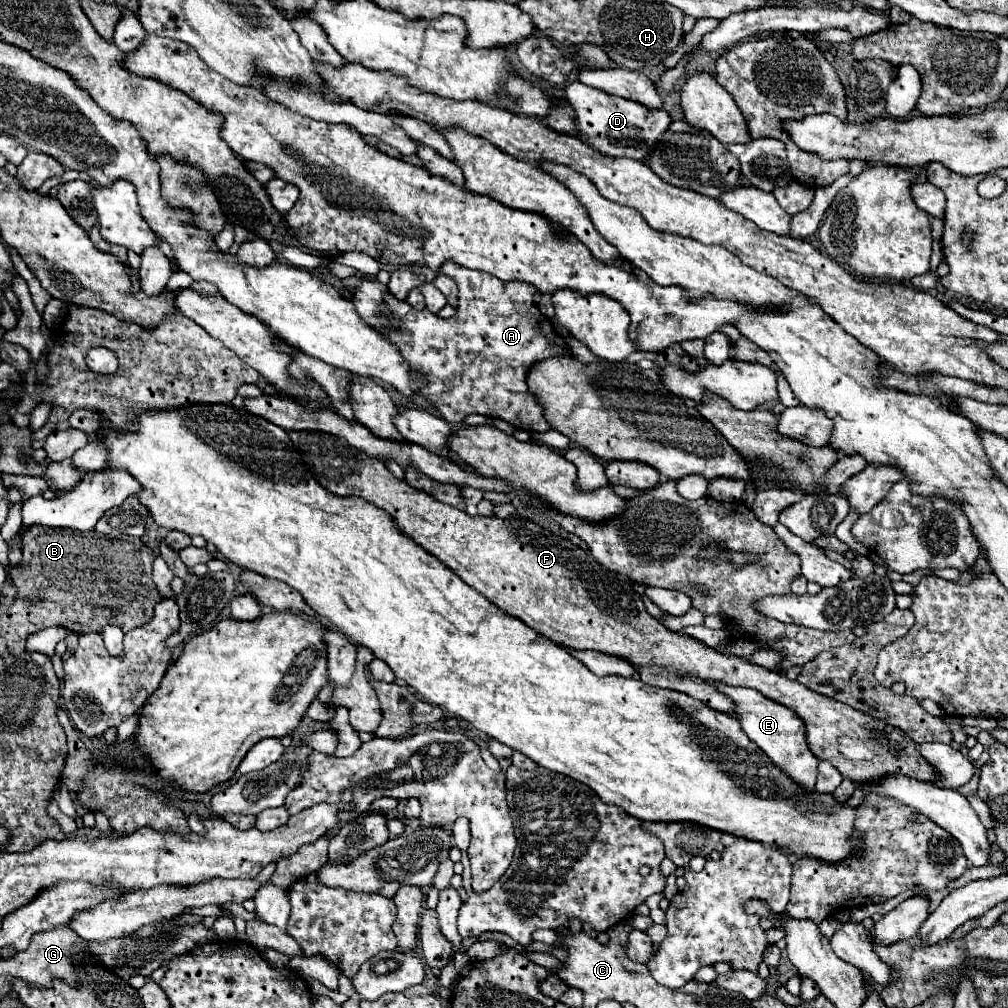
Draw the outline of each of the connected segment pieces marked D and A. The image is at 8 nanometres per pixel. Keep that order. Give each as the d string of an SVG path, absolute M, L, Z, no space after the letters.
M573 82L565 90L569 104L577 112L577 124L581 128L581 140L589 146L593 146L599 152L607 152L607 156L617 158L633 158L639 162L645 162L647 152L655 142L661 138L661 134L669 128L669 114L667 110L655 110L649 114L641 104L629 102L611 94L605 94L597 88L589 88L583 82Z
M451 261L442 265L441 272L451 276L458 286L457 314L451 316L449 320L443 320L427 310L415 312L407 302L397 302L397 298L389 294L385 284L367 278L363 278L361 286L355 288L353 304L359 316L365 322L369 322L369 326L385 334L401 350L401 356L413 368L413 376L423 376L427 380L427 386L421 388L419 396L431 402L439 412L439 416L443 416L449 424L461 424L463 418L469 414L485 414L485 416L501 418L513 424L515 428L527 432L551 430L549 422L543 416L543 406L527 388L525 376L533 364L553 356L571 356L571 352L569 346L565 350L565 340L555 332L551 322L545 316L541 316L539 308L533 304L535 286L529 286L527 282L501 282L491 274L485 274L481 270L469 270Z

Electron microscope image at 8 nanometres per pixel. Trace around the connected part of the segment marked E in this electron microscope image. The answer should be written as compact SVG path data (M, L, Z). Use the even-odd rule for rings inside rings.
M709 682L711 686L715 686L721 694L725 694L727 698L731 698L733 702L733 712L737 714L745 734L785 772L789 774L797 784L801 784L803 788L811 790L815 786L815 778L817 778L817 764L819 760L813 756L813 752L807 746L807 736L805 736L805 724L803 720L789 710L783 704L777 704L765 696L761 696L757 690L753 688L735 688L735 686L727 686L721 682Z

